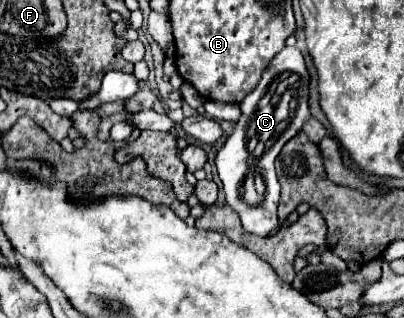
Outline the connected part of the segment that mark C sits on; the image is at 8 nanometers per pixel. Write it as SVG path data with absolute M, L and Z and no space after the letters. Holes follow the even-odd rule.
M297 46L283 48L263 72L263 78L257 84L255 92L251 92L247 100L243 100L243 116L239 118L235 132L217 152L215 166L223 182L227 206L231 206L239 214L241 224L249 234L265 238L283 226L283 222L277 218L279 182L275 174L275 158L279 156L285 142L289 142L311 118L309 80L311 76L301 50ZM255 180L263 182L263 196L257 196L259 186L255 186Z

